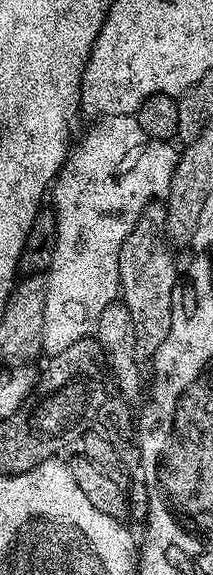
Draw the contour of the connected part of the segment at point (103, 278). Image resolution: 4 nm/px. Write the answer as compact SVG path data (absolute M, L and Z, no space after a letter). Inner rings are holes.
M136 116L128 117L103 117L100 118L85 134L81 137L81 142L74 144L69 150L68 157L61 167L61 172L57 174L57 180L51 186L51 201L55 206L57 214L57 250L55 251L55 259L51 263L49 272L45 277L45 290L47 291L47 299L45 300L45 315L43 317L43 339L41 347L50 358L57 357L63 351L67 351L67 347L71 347L75 343L84 340L89 333L94 332L99 323L99 315L103 315L103 311L107 311L109 305L114 304L118 300L121 292L121 280L119 279L119 251L123 247L123 239L127 239L127 235L131 231L131 227L135 227L135 223L139 219L139 215L147 206L154 204L158 199L164 198L169 191L169 184L173 178L173 172L177 166L179 156L178 150L168 141L156 141L151 135L147 135L147 131L143 131L143 127L139 127Z

